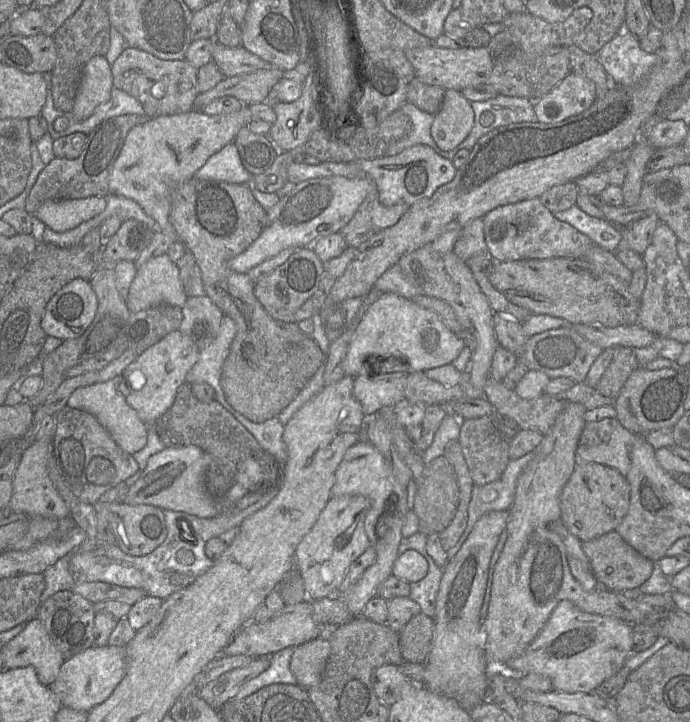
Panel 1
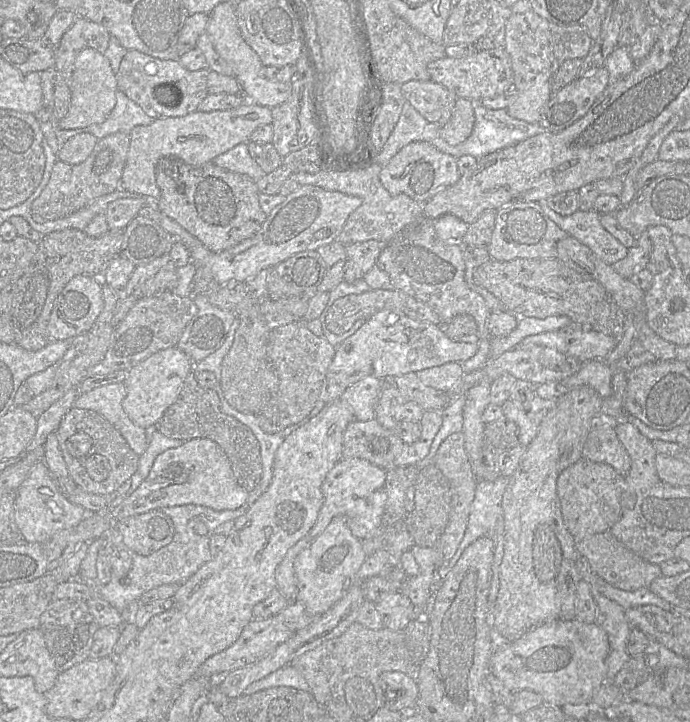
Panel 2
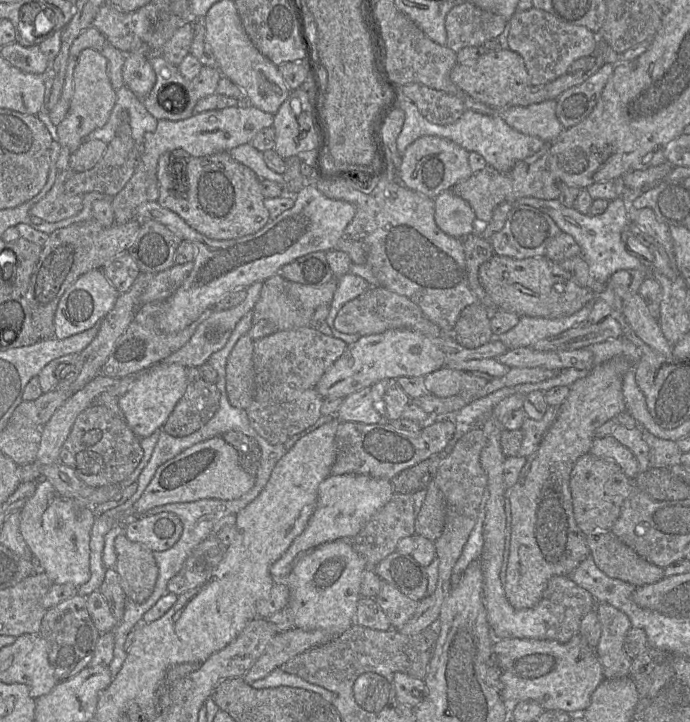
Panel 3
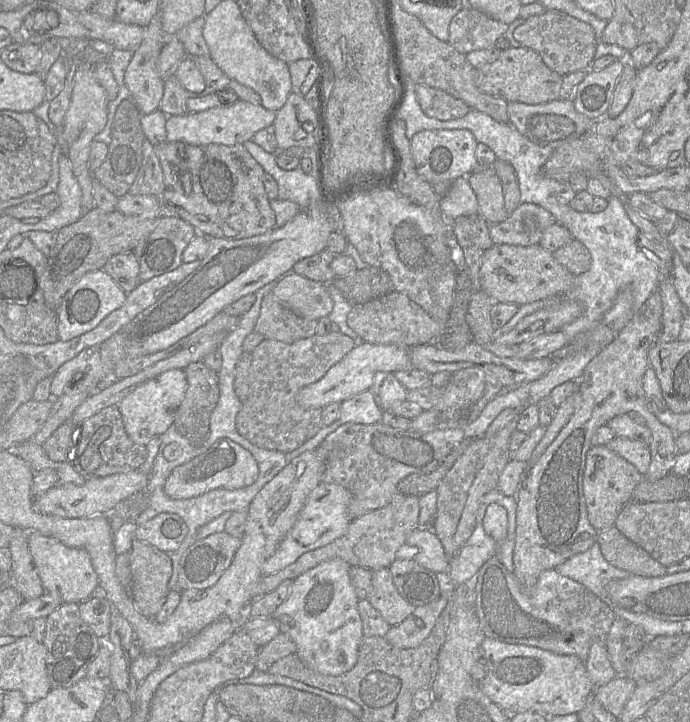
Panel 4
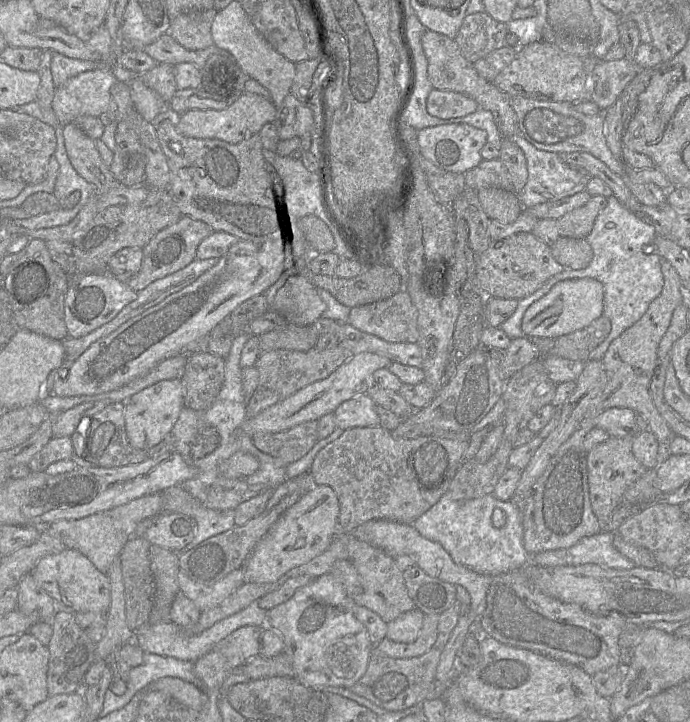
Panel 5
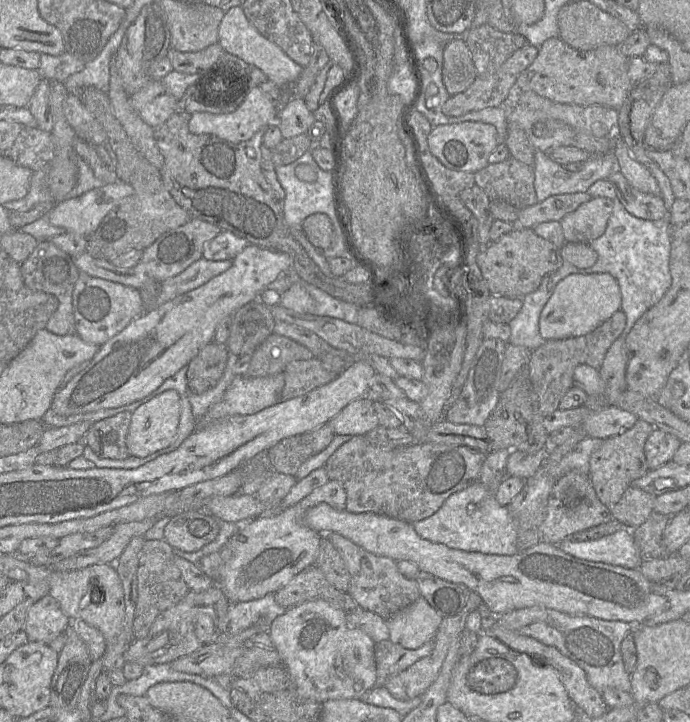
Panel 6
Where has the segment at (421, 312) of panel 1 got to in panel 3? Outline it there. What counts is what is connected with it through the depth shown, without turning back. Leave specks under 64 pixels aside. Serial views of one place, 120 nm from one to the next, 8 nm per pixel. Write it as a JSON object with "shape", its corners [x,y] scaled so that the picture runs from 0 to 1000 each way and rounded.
{"shape":[[[593,454],[561,457],[551,463],[523,465],[503,479],[496,493],[470,517],[458,533],[459,543],[470,551],[500,551],[530,536],[539,536],[555,525],[578,522],[616,522],[657,500],[719,496],[735,486],[722,471],[678,483],[665,478],[657,467],[641,463],[625,467]]]}

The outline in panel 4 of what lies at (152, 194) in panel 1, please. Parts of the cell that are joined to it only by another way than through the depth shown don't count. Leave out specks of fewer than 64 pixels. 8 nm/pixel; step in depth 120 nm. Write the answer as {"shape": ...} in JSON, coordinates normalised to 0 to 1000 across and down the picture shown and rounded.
{"shape":[[[345,137],[332,147],[310,148],[293,155],[243,161],[241,166],[241,195],[267,197],[281,202],[320,199],[339,202],[365,193],[377,180],[396,173],[400,155],[384,151],[378,144],[365,144]]]}

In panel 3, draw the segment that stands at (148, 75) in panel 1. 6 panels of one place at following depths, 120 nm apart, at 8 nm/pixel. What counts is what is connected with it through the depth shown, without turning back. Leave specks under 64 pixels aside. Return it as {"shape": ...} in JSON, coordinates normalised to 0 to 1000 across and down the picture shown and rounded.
{"shape":[[[222,75],[217,87],[226,102],[226,114],[206,143],[212,152],[228,166],[261,168],[281,158],[284,143],[296,134],[313,129],[317,111],[323,105],[316,94],[293,91],[286,107],[278,111],[267,108],[258,91],[245,87],[235,75]]]}

